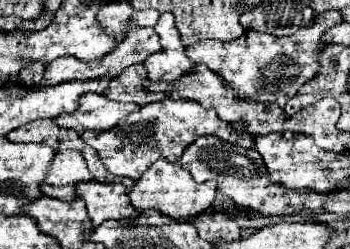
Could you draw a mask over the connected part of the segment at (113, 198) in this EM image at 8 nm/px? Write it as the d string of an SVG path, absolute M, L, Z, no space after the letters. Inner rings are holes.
M80 182L76 194L86 202L88 216L94 226L100 226L104 220L132 219L138 211L130 204L128 189L122 184L110 182Z

